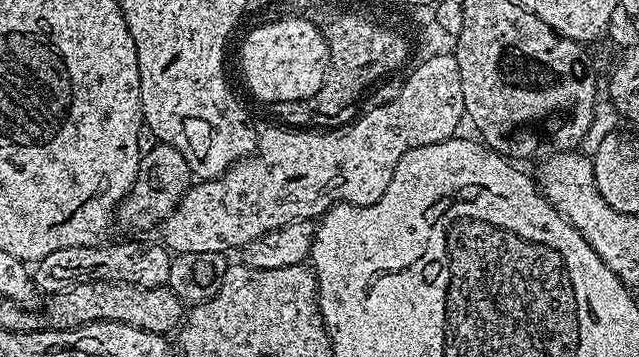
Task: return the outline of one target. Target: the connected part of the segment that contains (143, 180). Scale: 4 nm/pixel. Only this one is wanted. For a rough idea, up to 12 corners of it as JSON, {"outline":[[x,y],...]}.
{"outline":[[154,144],[116,211],[117,225],[150,230],[190,190],[188,160]]}

